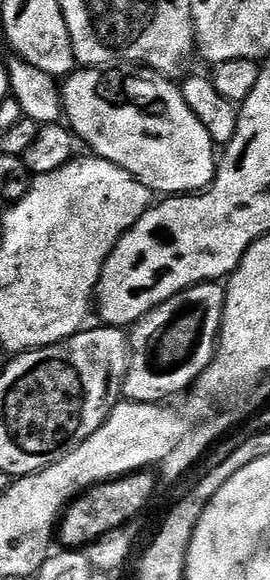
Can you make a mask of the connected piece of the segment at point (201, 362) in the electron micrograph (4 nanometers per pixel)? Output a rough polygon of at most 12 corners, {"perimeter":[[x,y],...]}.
{"perimeter":[[197,283],[133,324],[124,398],[164,404],[217,353],[225,288]]}

